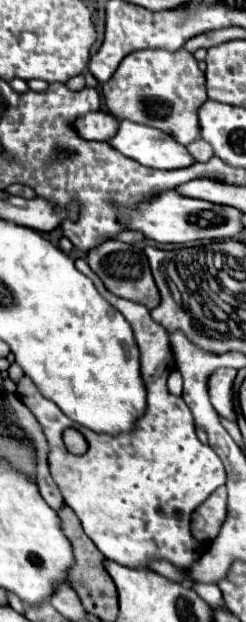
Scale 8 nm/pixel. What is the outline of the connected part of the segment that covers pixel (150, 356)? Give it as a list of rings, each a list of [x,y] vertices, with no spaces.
[[[76,259],[76,267],[94,281],[106,301],[116,307],[134,329],[140,347],[142,377],[148,391],[146,413],[136,421],[130,433],[118,437],[94,433],[86,427],[78,429],[88,441],[88,451],[84,455],[72,455],[62,443],[62,431],[80,425],[68,419],[52,401],[42,397],[28,377],[18,383],[18,397],[36,415],[46,433],[50,443],[50,473],[60,487],[66,505],[74,509],[84,533],[94,541],[102,555],[130,569],[148,569],[152,561],[162,559],[188,575],[192,565],[208,549],[208,543],[192,537],[190,515],[216,487],[226,483],[224,465],[208,445],[198,441],[194,419],[184,399],[172,395],[166,387],[166,379],[174,369],[168,331],[154,323],[150,311],[140,303],[112,295],[100,277],[90,271],[84,259]]]

